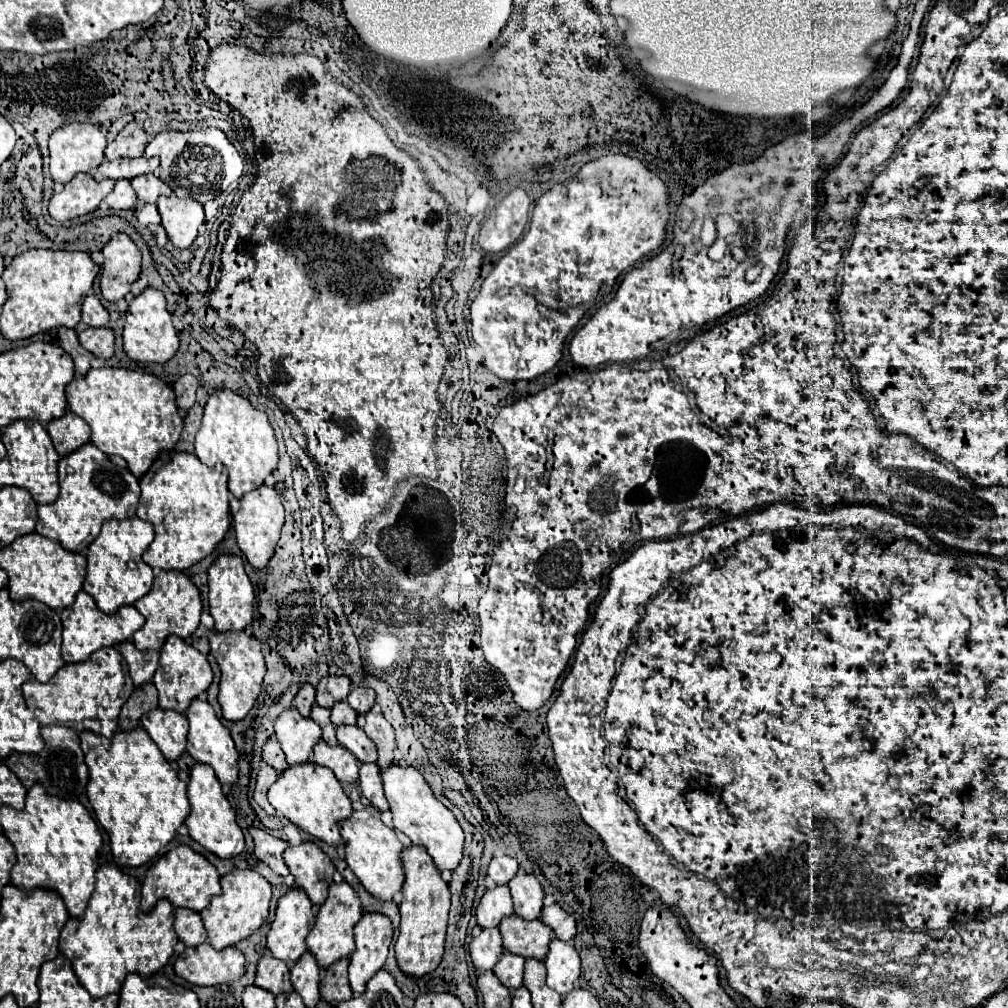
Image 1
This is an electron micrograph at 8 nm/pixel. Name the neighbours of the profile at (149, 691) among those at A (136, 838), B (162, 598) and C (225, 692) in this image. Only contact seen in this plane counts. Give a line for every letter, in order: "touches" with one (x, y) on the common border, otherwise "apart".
A: touches (129, 730)
B: apart
C: apart

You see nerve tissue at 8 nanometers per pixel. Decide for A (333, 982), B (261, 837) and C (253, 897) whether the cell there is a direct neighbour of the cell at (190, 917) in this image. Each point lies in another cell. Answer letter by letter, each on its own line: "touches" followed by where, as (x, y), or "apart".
A: apart
B: apart
C: touches (204, 926)

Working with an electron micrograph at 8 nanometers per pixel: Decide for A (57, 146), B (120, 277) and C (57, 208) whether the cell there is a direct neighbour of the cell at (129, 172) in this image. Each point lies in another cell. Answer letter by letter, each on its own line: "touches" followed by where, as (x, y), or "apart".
A: touches (98, 165)
B: apart
C: touches (102, 179)

